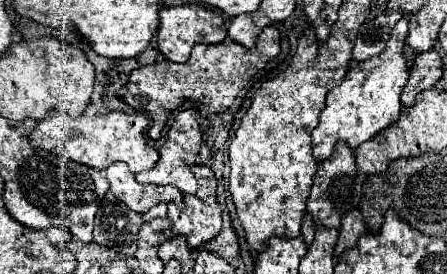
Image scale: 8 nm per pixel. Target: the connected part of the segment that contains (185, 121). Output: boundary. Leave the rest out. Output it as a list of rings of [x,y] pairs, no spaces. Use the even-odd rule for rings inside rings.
[[[187,109],[187,111],[181,111],[171,129],[169,129],[169,137],[167,137],[167,143],[159,149],[159,163],[149,169],[149,171],[143,171],[139,175],[135,175],[135,179],[139,183],[151,183],[151,185],[173,185],[177,187],[183,195],[187,193],[195,193],[197,191],[197,181],[191,173],[191,165],[195,165],[195,159],[199,155],[199,147],[201,147],[201,129],[199,129],[199,123],[197,123],[197,113],[193,109]]]

